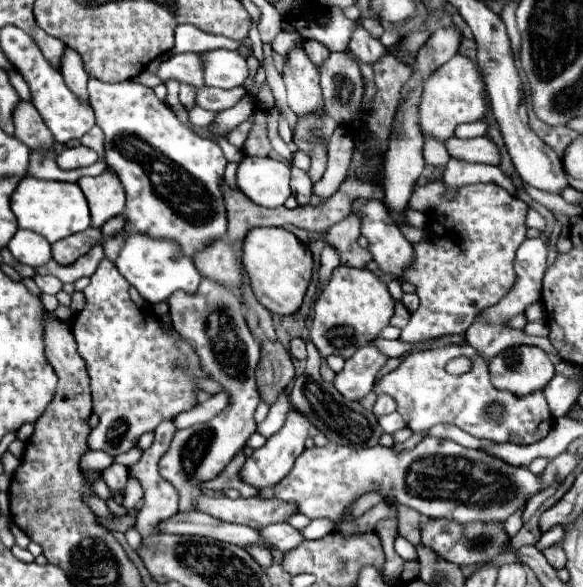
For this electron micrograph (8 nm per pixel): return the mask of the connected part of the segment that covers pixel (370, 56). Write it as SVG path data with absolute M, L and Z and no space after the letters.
M356 19L354 21L354 29L352 29L352 39L350 39L350 49L366 63L374 65L386 51L384 51L384 45L374 39L362 25L362 19Z

